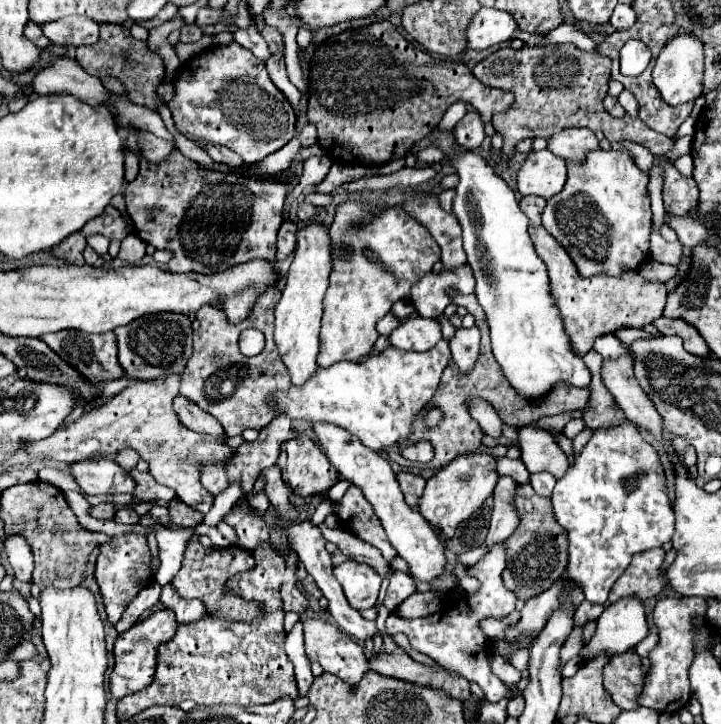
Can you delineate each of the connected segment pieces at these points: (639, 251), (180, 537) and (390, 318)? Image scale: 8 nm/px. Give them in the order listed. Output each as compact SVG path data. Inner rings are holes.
M592 151L584 165L566 161L570 165L566 189L554 199L548 199L548 205L542 213L544 229L566 249L574 261L580 277L592 275L612 275L620 277L626 271L638 269L644 261L650 259L650 231L652 231L652 211L650 211L650 193L648 177L636 167L634 159L622 151Z
M158 525L154 529L154 537L156 537L158 549L160 549L160 569L156 573L156 581L160 585L168 585L182 567L180 561L182 561L184 549L186 549L186 541L190 541L192 533L190 531L170 531L170 529Z
M388 313L384 319L380 319L380 321L378 321L376 329L378 329L378 333L380 333L380 335L388 337L388 335L390 335L390 333L392 333L392 331L398 327L398 323L400 323L400 321L398 321L398 319L396 319L392 313Z

